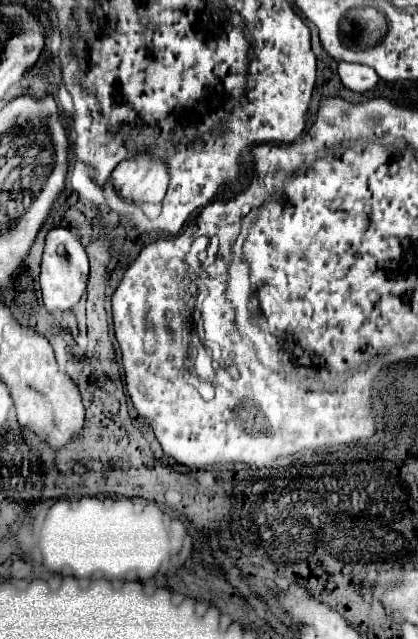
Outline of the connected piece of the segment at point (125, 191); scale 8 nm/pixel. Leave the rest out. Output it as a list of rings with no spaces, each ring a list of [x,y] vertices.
[[[152,152],[122,160],[112,172],[112,184],[118,194],[136,202],[162,202],[168,182],[168,162]]]

